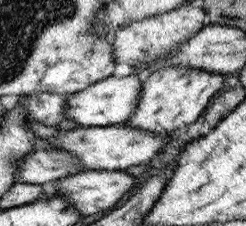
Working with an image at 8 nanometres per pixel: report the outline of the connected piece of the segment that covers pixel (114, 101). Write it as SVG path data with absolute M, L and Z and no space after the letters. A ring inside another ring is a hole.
M110 76L100 80L80 92L66 96L64 109L66 124L75 127L107 127L125 123L136 110L140 100L142 79L140 76Z

